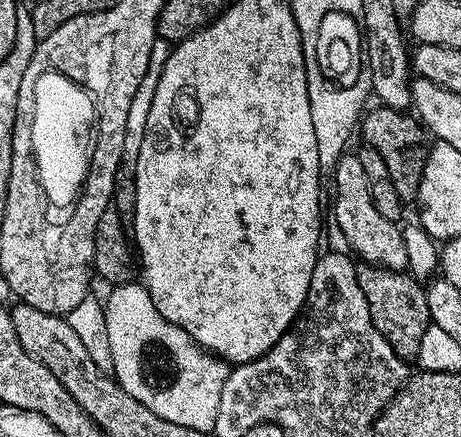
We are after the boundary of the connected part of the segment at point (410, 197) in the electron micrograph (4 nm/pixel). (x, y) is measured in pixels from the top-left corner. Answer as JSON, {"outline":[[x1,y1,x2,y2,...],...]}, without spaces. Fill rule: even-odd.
{"outline":[[376,105,373,111,368,109,363,112,358,131,359,134,364,134,363,142,369,147,378,149,382,161,386,161,386,170,390,173,390,181,394,181,398,189,400,200,405,205,411,204,420,188,424,161,428,157,428,147,426,142,424,143,425,128,411,114,396,111,393,107]]}

